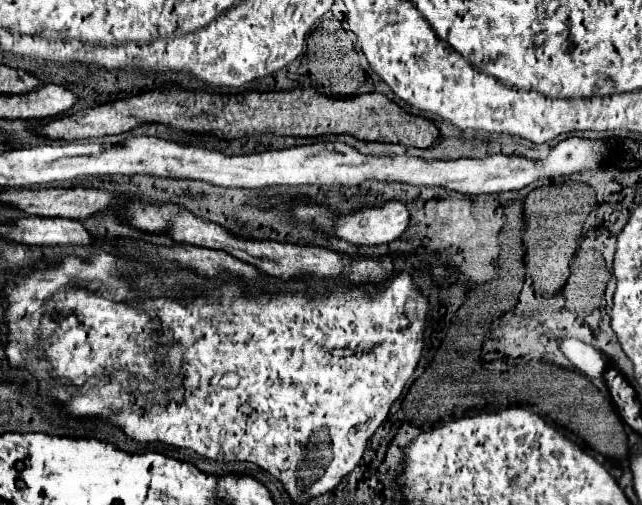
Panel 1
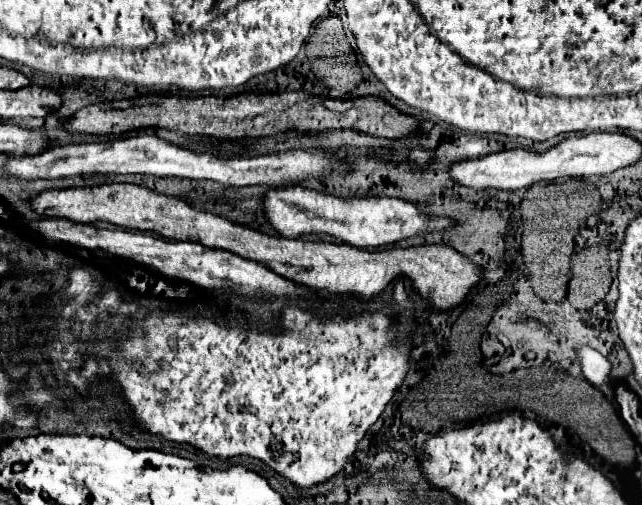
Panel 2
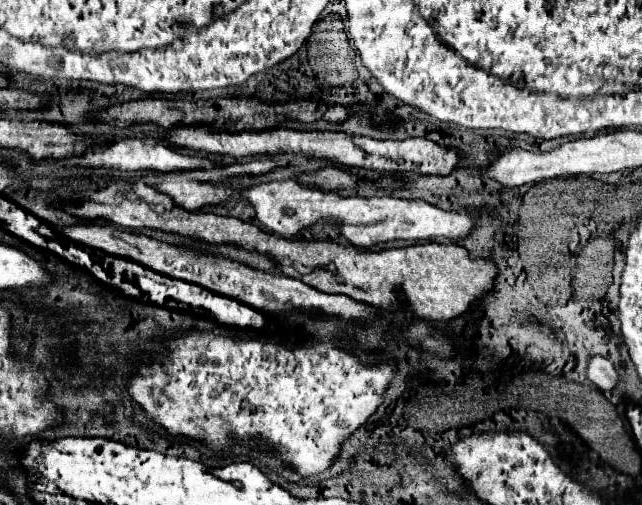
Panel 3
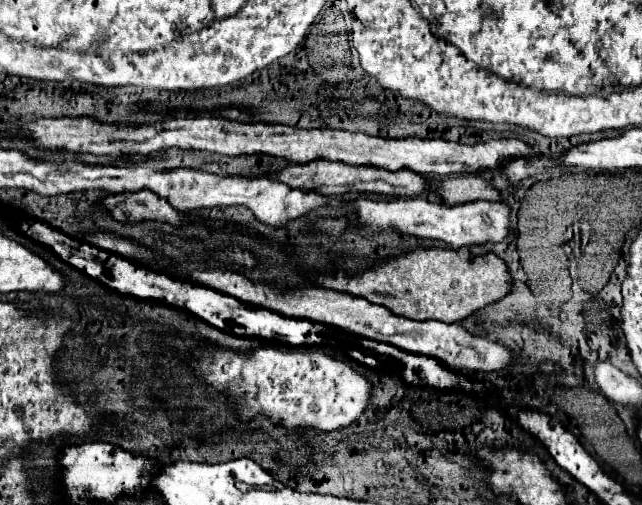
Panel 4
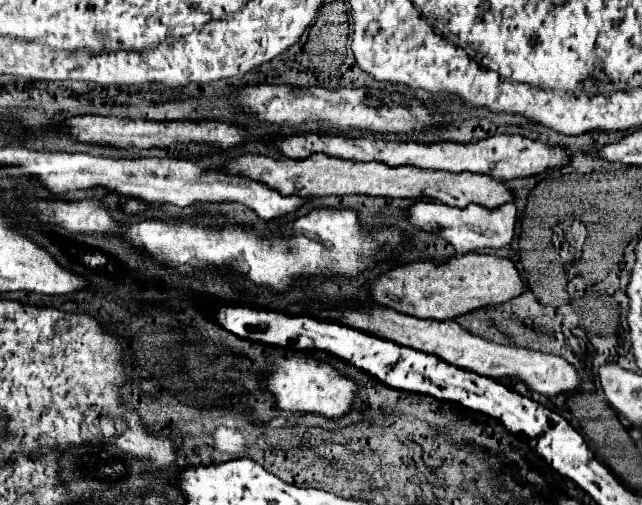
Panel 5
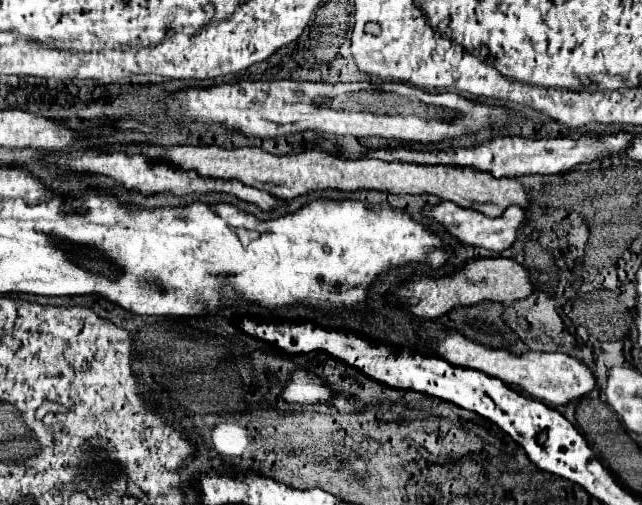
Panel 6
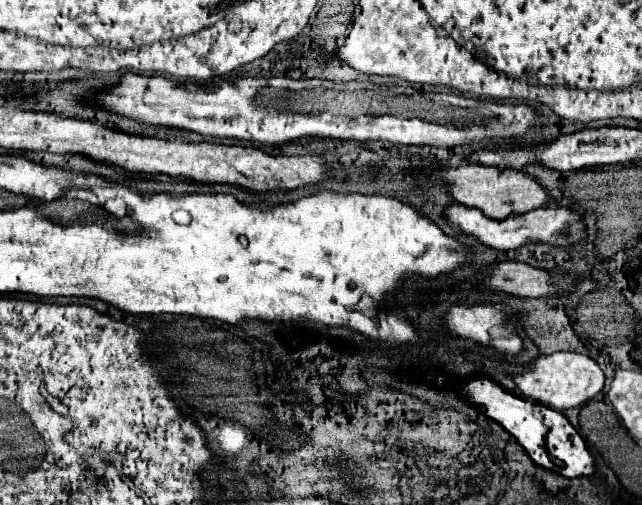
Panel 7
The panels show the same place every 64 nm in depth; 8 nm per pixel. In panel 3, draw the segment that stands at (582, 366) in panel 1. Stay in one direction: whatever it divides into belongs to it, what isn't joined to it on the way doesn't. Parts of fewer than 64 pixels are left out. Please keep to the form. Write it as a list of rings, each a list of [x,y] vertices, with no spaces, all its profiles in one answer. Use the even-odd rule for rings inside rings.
[[[592,356],[588,360],[588,366],[586,366],[586,378],[596,384],[602,392],[614,388],[618,384],[618,378],[616,378],[616,368],[614,364],[604,358],[604,356]]]

